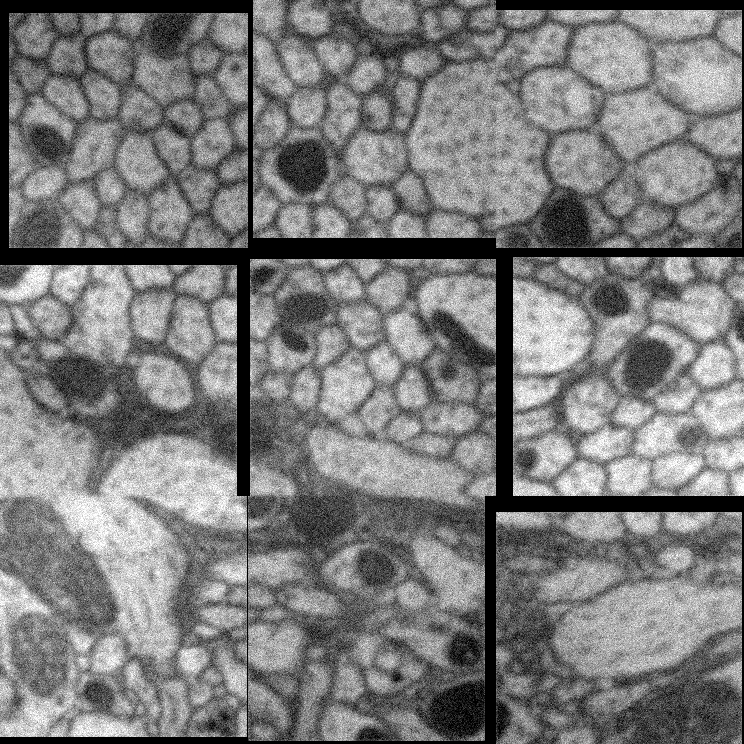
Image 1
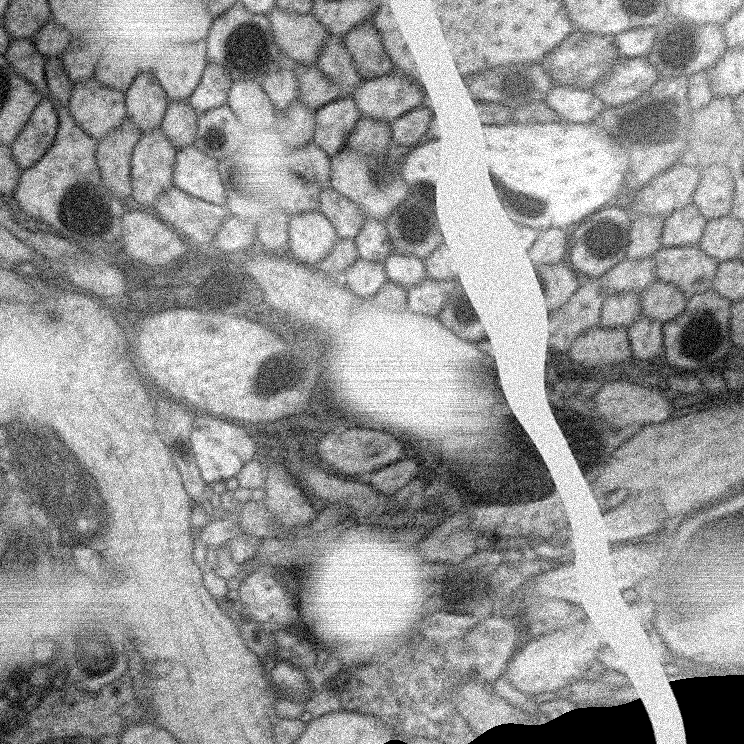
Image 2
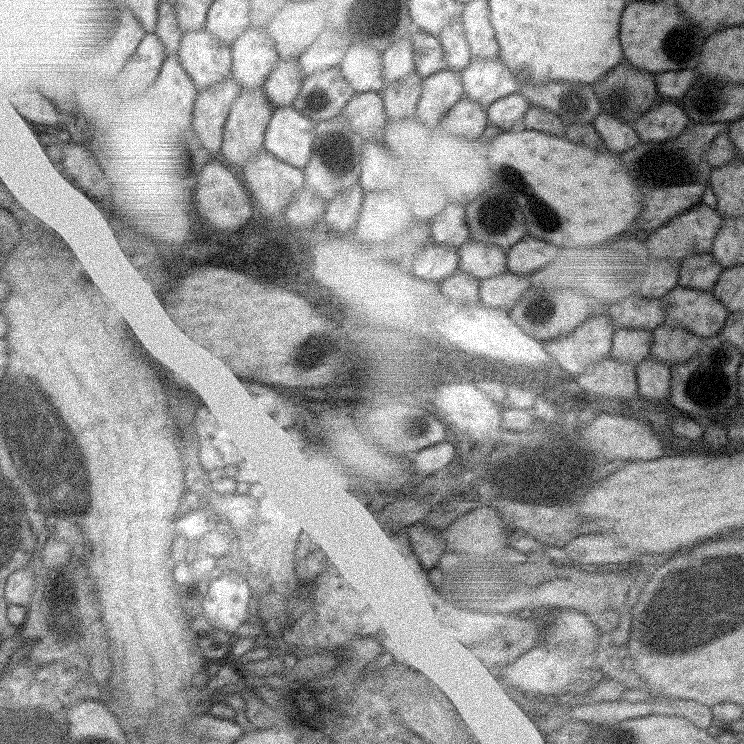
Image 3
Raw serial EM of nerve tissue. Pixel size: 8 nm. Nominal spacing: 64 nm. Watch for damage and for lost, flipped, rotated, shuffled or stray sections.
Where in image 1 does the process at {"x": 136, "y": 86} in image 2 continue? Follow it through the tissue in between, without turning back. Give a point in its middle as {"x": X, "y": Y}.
{"x": 203, "y": 243}

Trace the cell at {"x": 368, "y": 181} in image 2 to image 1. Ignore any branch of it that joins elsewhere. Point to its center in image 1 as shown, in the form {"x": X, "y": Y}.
{"x": 405, "y": 334}

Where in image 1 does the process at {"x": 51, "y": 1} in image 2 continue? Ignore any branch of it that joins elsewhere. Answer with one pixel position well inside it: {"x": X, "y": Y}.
{"x": 137, "y": 164}

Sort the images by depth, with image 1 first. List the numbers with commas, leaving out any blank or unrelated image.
1, 3, 2

